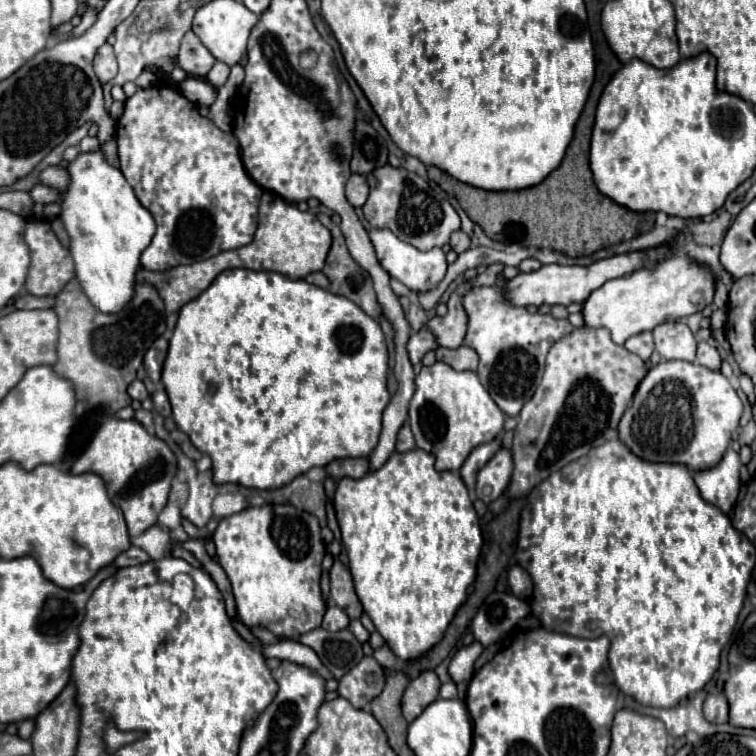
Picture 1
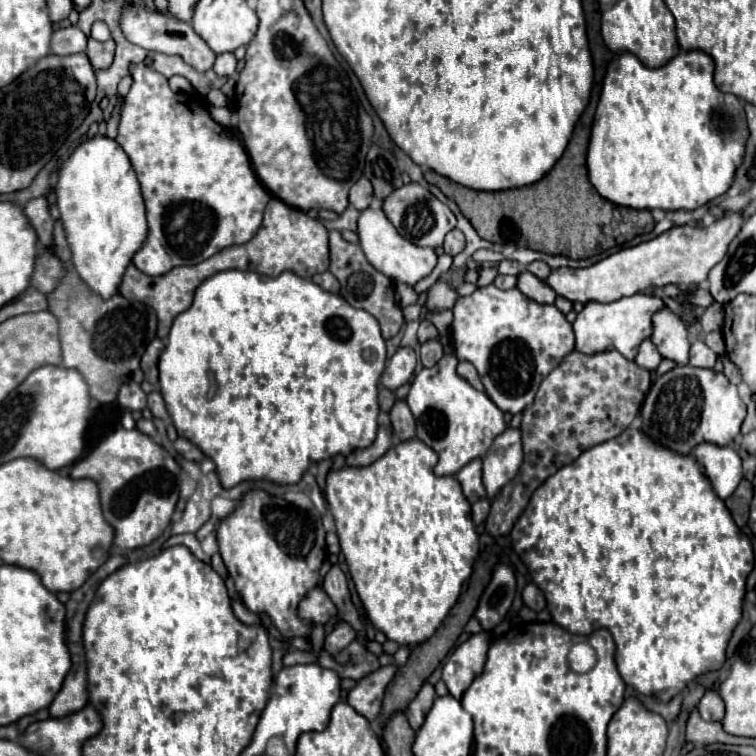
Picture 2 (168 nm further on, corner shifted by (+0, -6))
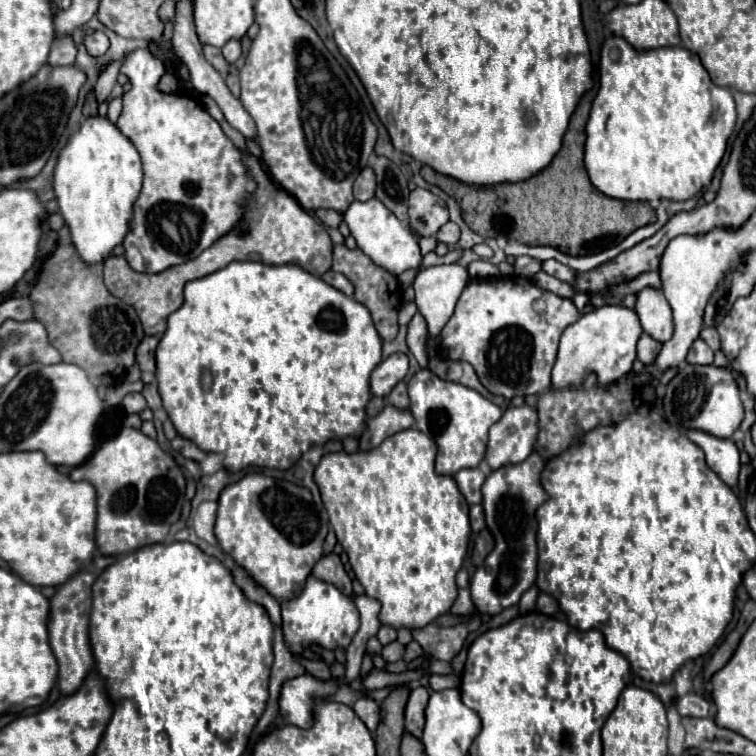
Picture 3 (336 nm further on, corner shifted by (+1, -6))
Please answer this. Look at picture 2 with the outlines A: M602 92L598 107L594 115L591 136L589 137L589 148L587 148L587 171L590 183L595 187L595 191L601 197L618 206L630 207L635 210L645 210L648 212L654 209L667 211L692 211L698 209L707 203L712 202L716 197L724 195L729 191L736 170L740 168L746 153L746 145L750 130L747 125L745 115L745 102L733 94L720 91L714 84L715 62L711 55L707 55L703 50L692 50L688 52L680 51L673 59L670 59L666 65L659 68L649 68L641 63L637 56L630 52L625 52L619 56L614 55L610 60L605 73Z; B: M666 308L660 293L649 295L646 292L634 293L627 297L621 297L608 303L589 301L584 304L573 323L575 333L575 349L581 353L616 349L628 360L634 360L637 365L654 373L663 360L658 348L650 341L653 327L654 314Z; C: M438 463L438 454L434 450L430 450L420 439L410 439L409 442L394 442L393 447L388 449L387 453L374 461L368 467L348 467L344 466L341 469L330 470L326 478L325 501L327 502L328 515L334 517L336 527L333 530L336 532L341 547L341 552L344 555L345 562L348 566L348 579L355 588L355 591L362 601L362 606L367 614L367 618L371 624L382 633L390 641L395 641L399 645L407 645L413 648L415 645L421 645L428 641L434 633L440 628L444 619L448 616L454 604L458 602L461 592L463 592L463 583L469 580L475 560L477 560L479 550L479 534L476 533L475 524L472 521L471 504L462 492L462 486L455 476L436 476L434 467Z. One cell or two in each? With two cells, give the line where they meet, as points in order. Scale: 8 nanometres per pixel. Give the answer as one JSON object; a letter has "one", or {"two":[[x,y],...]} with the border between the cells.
{"A":"one","B":{"two":[[649,338],[646,338],[637,347],[634,359]]},"C":"one"}

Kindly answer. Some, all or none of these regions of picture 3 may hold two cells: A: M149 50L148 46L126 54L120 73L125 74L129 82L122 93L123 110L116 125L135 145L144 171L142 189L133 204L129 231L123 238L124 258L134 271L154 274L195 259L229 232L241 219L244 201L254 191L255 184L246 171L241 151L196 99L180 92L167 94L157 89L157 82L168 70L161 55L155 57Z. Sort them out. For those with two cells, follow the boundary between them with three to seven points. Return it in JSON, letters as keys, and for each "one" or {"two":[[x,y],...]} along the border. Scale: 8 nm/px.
{"A":"one"}

